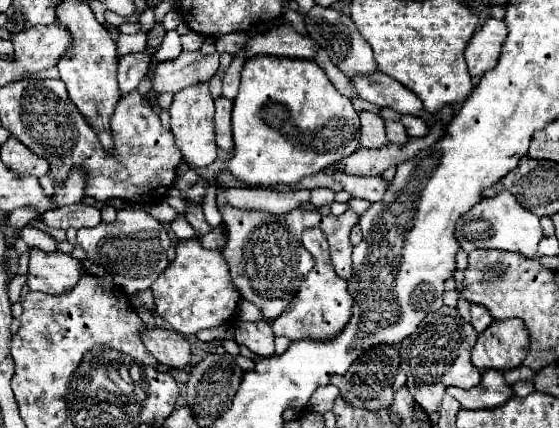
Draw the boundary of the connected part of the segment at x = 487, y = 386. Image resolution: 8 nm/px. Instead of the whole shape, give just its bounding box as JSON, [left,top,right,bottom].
[447,371,513,409]

